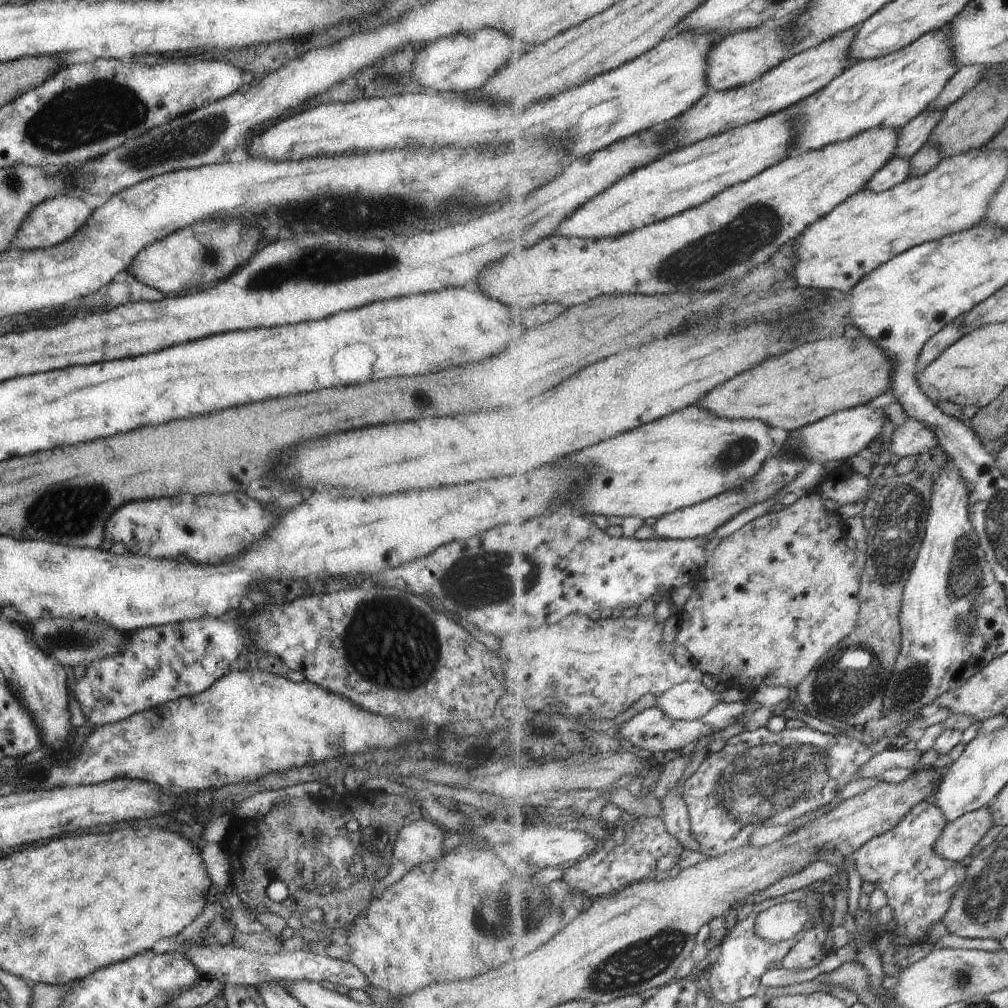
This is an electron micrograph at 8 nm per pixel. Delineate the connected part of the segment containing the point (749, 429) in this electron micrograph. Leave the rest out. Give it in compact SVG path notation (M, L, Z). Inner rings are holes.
M695 404L661 420L640 426L623 436L601 442L579 454L573 454L575 464L583 465L590 472L590 480L586 483L584 492L576 497L576 510L611 518L638 516L647 520L718 497L725 491L745 484L761 470L763 463L775 449L769 428L766 422L759 419L721 418Z

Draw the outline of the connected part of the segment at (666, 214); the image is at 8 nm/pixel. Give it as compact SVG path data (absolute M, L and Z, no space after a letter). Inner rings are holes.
M785 109L698 143L679 146L592 198L571 218L563 221L555 235L592 239L622 237L686 213L795 155L799 133L792 112Z

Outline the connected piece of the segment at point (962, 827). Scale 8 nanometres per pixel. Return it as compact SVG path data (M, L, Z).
M983 807L961 818L948 821L947 828L936 844L936 851L953 862L963 862L967 856L972 857L975 847L985 838L996 822L990 807Z

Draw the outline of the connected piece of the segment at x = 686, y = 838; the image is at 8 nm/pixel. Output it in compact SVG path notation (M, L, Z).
M675 786L662 799L664 808L664 823L669 834L679 840L685 849L702 852L702 846L692 833L688 804L682 794L682 786Z

